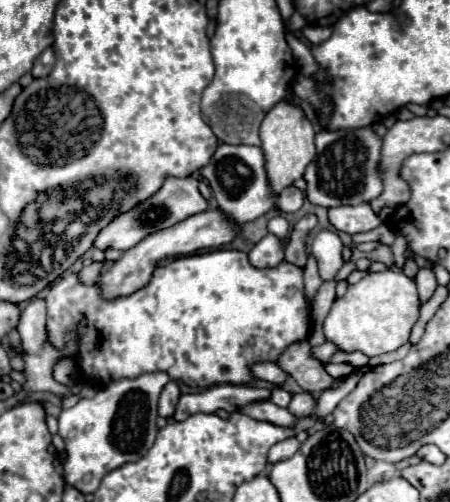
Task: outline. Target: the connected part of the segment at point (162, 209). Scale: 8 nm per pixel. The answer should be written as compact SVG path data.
M167 177L163 187L147 201L139 203L135 209L115 217L101 233L99 237L95 239L95 247L97 249L119 249L119 251L127 251L131 247L135 247L141 239L145 239L147 235L155 233L155 231L161 231L165 227L171 227L195 213L201 213L205 209L209 209L209 203L199 195L199 189L197 189L199 181L195 177Z

